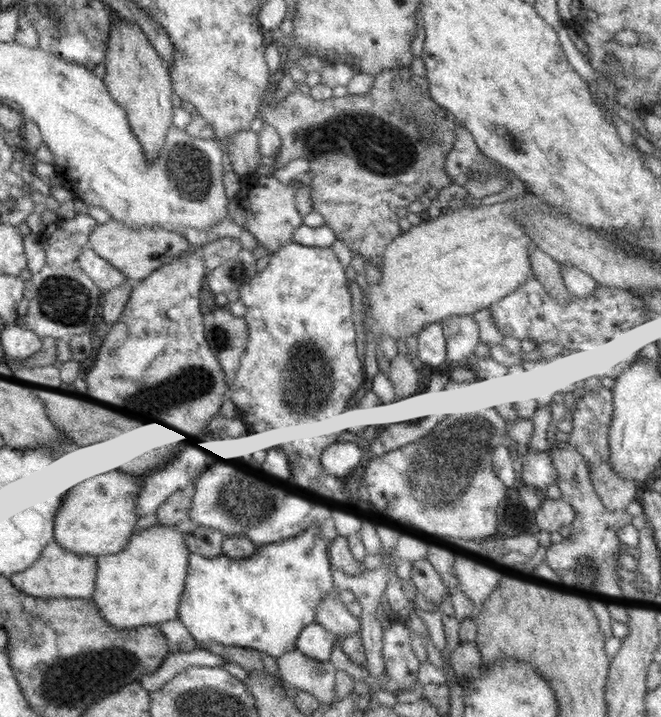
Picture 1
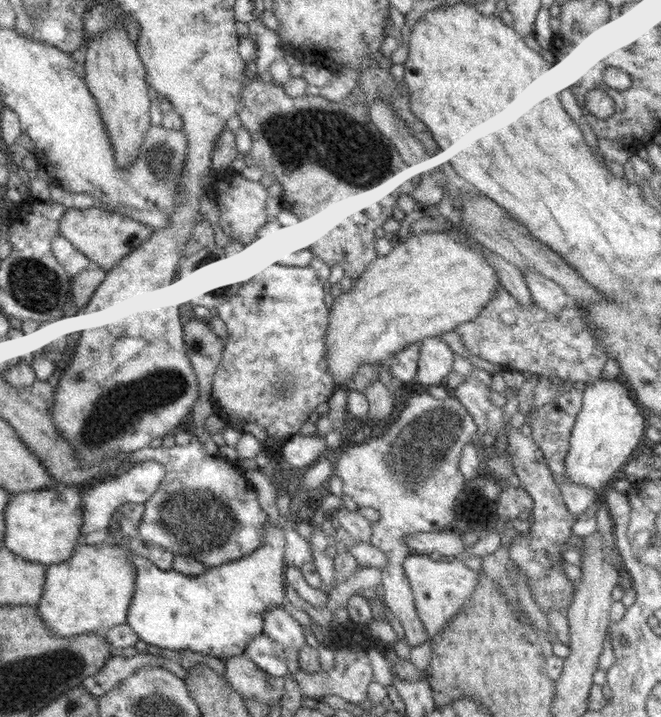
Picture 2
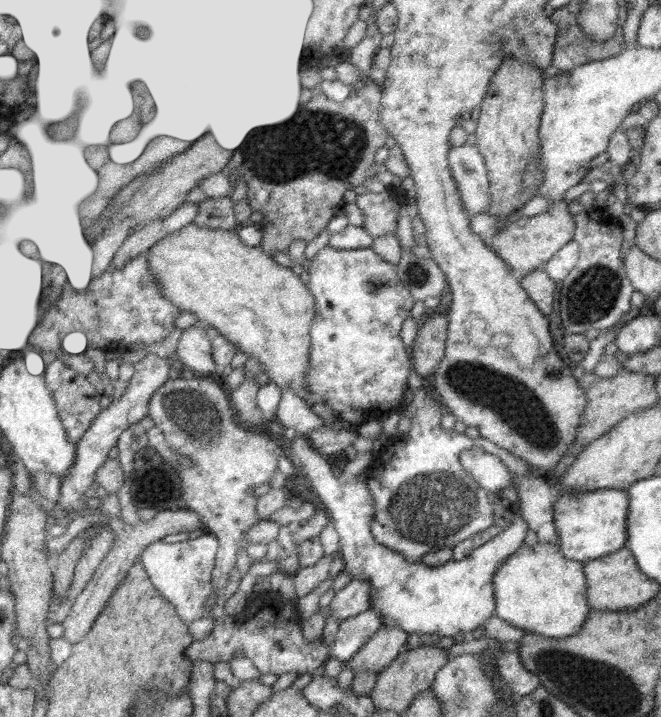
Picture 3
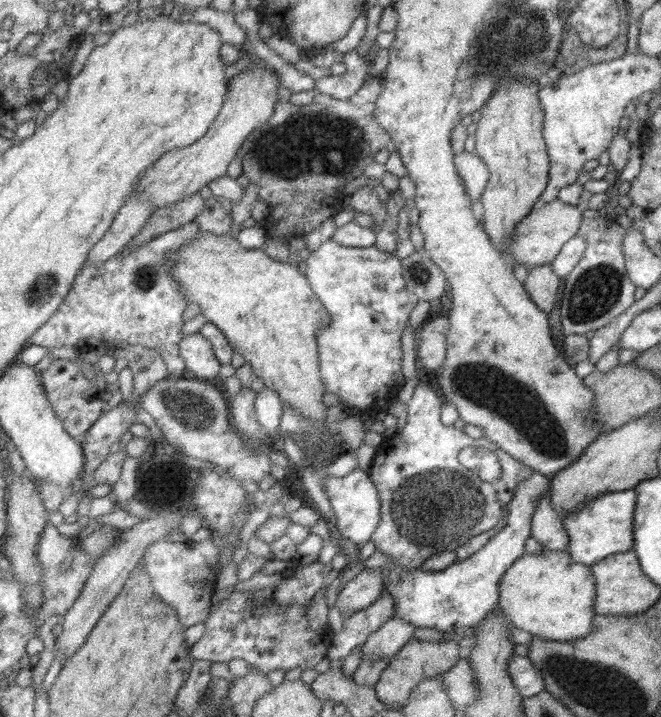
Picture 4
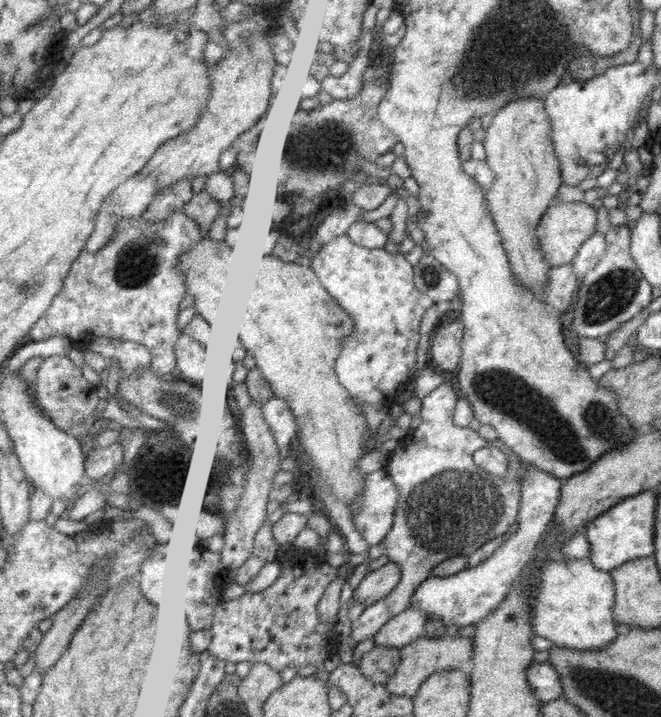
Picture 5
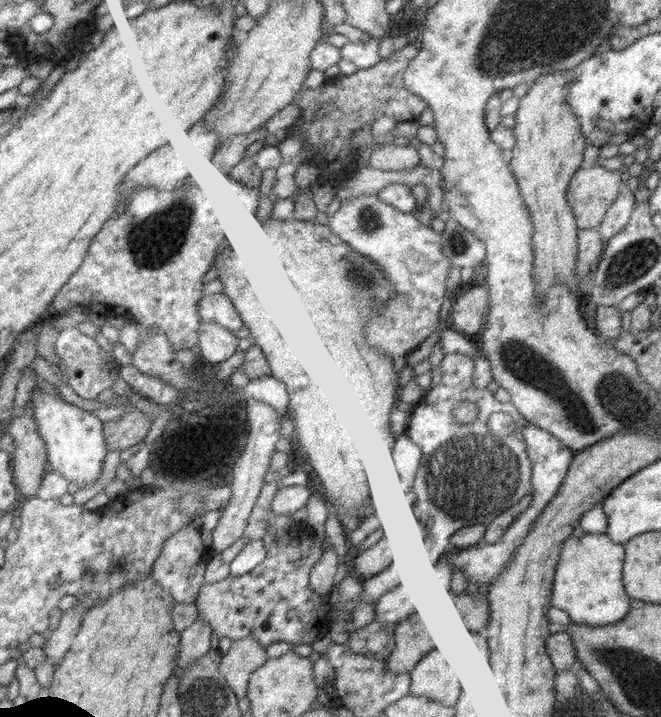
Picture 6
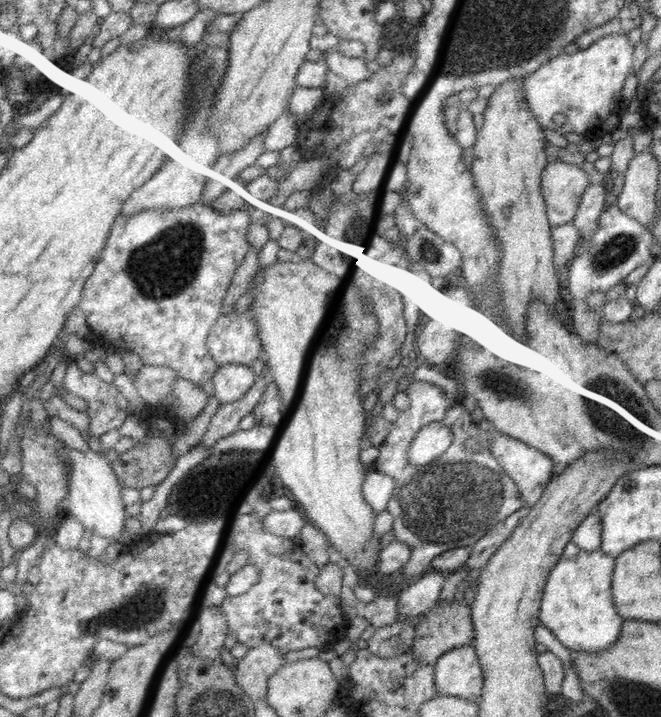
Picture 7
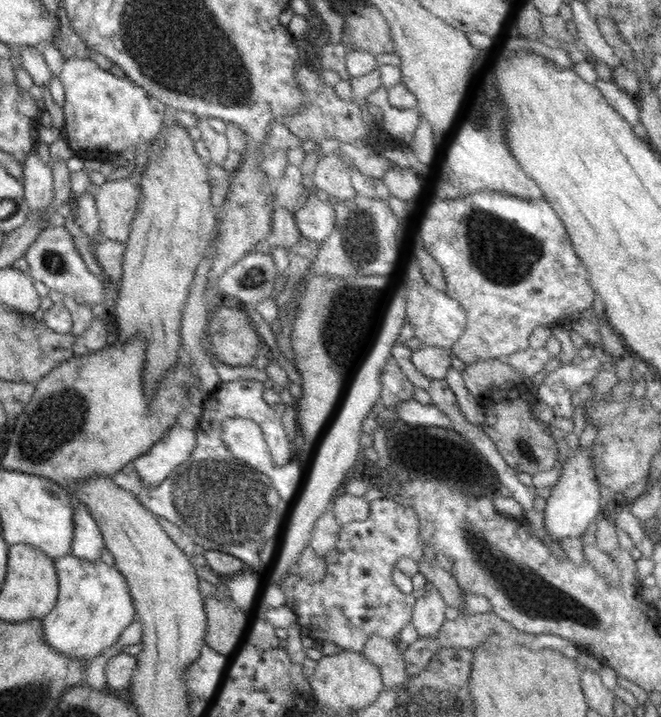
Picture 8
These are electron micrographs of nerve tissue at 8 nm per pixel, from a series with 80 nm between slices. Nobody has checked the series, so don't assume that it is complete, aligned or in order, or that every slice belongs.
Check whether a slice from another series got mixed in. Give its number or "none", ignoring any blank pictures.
none

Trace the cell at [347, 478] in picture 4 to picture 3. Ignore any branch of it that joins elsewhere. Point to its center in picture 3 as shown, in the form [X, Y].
[451, 599]

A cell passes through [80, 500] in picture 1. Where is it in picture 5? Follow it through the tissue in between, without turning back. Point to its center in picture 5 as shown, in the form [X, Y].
[626, 531]

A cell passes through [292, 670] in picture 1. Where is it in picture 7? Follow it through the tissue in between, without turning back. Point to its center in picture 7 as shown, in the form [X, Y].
[418, 599]

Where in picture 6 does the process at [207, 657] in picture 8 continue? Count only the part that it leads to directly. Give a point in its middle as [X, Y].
[438, 676]

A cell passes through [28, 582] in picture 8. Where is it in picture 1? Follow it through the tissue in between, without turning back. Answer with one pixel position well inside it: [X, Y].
[58, 573]

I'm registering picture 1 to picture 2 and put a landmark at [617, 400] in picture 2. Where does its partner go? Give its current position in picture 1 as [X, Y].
[650, 394]

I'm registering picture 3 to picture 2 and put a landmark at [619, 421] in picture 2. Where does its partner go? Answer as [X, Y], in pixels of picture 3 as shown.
[9, 393]

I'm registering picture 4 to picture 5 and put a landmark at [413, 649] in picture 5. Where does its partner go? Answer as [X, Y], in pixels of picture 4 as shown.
[408, 648]

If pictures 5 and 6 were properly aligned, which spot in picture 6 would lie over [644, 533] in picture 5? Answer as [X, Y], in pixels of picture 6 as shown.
[653, 505]

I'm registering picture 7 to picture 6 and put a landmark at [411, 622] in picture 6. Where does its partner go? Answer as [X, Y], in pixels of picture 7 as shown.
[424, 627]

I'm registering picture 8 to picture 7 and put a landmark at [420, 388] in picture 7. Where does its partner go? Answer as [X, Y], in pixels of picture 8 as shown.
[253, 387]

